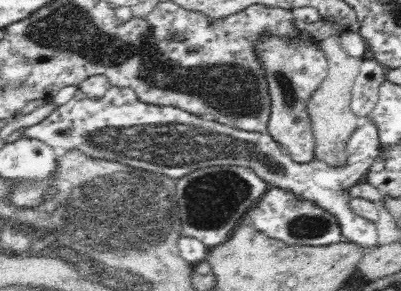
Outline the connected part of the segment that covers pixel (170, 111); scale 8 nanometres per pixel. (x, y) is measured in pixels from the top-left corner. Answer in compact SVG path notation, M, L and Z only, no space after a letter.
M110 86L101 97L90 97L77 90L74 96L65 104L59 106L41 122L25 129L22 138L34 138L44 142L58 152L78 149L92 157L119 162L134 169L155 173L162 179L182 178L189 172L199 168L215 166L243 166L251 168L264 182L276 188L289 190L298 200L310 200L322 210L329 212L338 221L345 240L360 245L365 249L372 249L378 244L378 233L371 220L363 219L350 209L351 196L348 193L350 186L363 182L363 178L380 150L378 128L374 121L365 120L352 134L347 143L347 163L341 167L333 167L322 161L314 160L307 163L298 163L288 155L284 147L274 141L270 134L254 133L238 130L234 127L213 121L205 116L190 114L175 106L156 106L142 102L131 88Z

